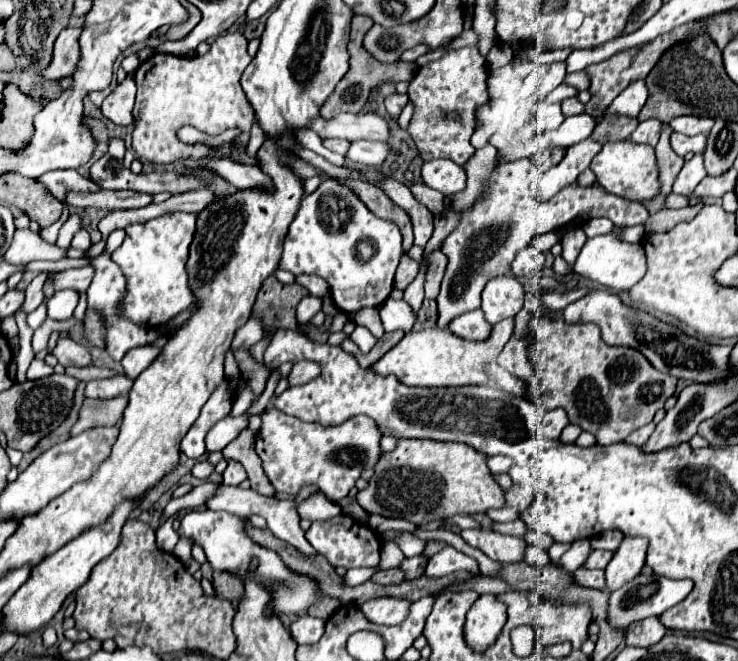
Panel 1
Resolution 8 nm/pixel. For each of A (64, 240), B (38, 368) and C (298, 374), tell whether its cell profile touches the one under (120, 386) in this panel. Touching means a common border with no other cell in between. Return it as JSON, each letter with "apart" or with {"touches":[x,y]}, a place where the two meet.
{"A":"apart","B":"apart","C":"apart"}

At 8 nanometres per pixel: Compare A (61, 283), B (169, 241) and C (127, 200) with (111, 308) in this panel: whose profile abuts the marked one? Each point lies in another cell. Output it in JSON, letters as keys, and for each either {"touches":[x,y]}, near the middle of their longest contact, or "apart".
{"A":{"touches":[92,278]},"B":{"touches":[126,292]},"C":"apart"}

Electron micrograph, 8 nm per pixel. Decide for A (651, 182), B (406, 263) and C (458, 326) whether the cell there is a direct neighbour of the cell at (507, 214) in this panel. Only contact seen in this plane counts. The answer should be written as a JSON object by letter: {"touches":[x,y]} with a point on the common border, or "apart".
{"A":{"touches":[618,195]},"B":"apart","C":{"touches":[462,314]}}

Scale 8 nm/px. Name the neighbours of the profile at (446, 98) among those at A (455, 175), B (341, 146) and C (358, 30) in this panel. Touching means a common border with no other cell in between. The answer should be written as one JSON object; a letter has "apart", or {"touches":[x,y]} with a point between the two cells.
{"A":{"touches":[445,158]},"B":"apart","C":{"touches":[416,73]}}

